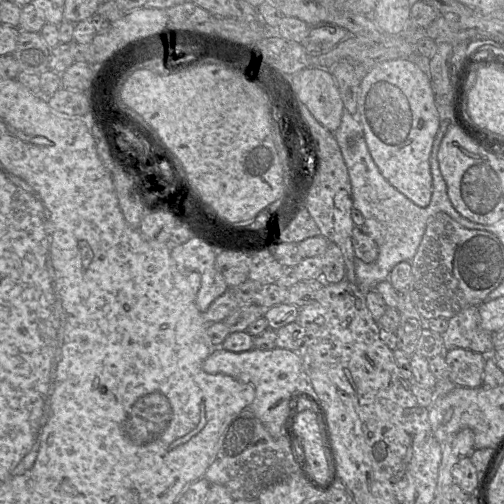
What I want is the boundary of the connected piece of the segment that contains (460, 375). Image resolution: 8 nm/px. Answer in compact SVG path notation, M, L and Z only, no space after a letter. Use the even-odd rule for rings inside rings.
M455 348L444 353L449 379L456 387L477 388L483 384L486 355Z

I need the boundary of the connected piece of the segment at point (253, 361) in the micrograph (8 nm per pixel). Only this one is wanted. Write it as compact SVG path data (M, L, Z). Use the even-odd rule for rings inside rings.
M216 347L205 359L202 368L209 374L229 375L241 383L251 385L253 391L249 408L271 436L282 436L281 430L286 416L287 400L290 393L297 387L298 377L303 371L298 352L277 347L271 350L252 348L243 352L233 352Z

